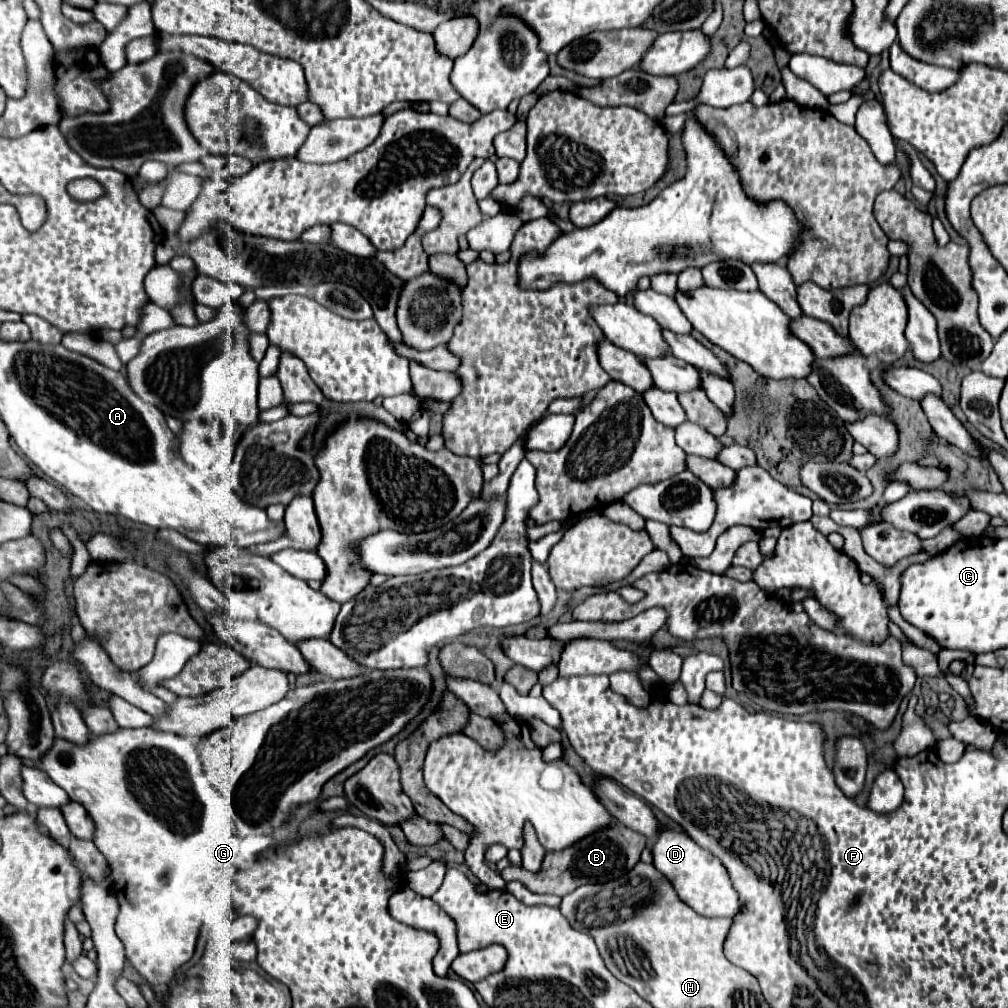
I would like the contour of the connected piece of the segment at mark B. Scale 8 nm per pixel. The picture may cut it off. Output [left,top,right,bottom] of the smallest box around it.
[518,820,646,896]

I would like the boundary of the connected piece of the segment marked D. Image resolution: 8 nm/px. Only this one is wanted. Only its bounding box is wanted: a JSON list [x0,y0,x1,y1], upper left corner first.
[652,828,738,918]

